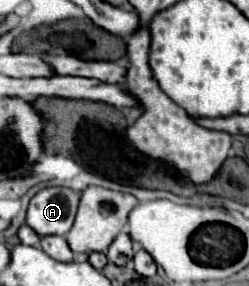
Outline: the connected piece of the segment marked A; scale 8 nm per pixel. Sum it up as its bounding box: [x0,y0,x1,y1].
[26,187,78,235]

